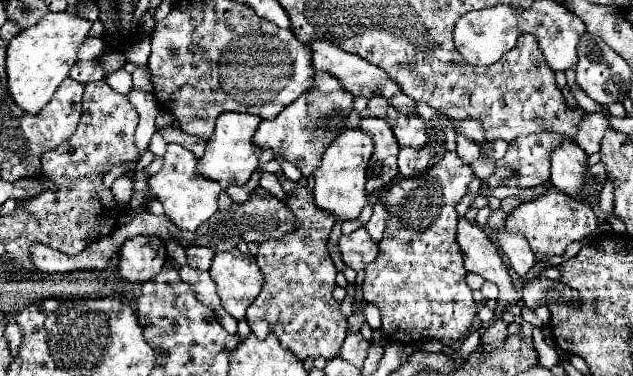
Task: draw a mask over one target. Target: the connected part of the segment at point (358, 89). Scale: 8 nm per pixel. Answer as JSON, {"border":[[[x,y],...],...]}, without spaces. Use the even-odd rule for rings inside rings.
{"border":[[[313,41],[309,43],[313,49],[313,67],[317,71],[327,71],[329,75],[333,75],[335,79],[339,79],[341,87],[345,87],[349,93],[353,93],[355,97],[373,97],[373,95],[383,95],[391,107],[395,107],[399,113],[403,115],[417,115],[417,103],[413,99],[409,99],[401,87],[387,77],[387,73],[383,69],[379,69],[377,65],[371,65],[367,61],[363,61],[361,57],[341,51],[339,47],[333,47],[329,43],[323,41]]]}

